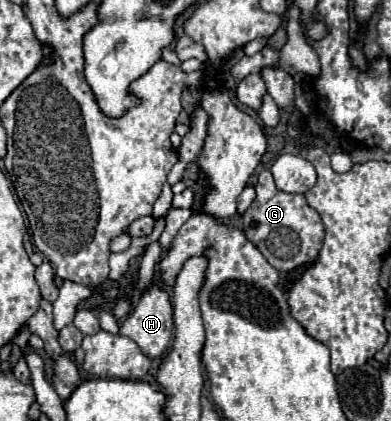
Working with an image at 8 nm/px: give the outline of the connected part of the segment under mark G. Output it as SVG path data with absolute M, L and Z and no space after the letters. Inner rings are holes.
M264 169L258 175L256 197L242 217L242 227L248 241L252 241L266 257L266 261L280 273L292 271L294 267L314 261L320 253L322 237L324 237L322 219L314 209L310 209L310 205L306 203L306 197L280 191L274 185L272 173L268 169Z

